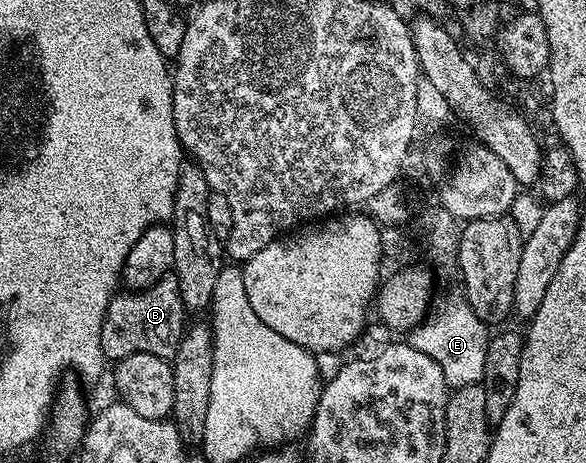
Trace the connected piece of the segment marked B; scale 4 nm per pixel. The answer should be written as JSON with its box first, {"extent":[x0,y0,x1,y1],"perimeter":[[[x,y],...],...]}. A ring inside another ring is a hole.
{"extent":[99,274,183,361],"perimeter":[[[174,274],[164,276],[157,285],[144,291],[116,294],[101,320],[99,348],[103,350],[104,360],[118,361],[133,357],[133,353],[153,353],[153,357],[174,359],[179,342],[183,340],[183,318],[183,302]]]}

